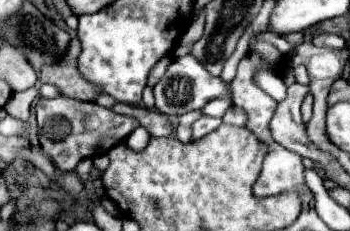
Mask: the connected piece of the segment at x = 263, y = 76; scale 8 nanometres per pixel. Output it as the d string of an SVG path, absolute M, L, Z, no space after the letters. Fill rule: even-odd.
M258 69L256 73L254 73L254 83L262 89L262 91L266 91L270 97L274 97L276 101L282 101L282 97L286 95L286 85L282 83L282 79L280 79L280 75L276 75L274 71L270 71L270 69Z

